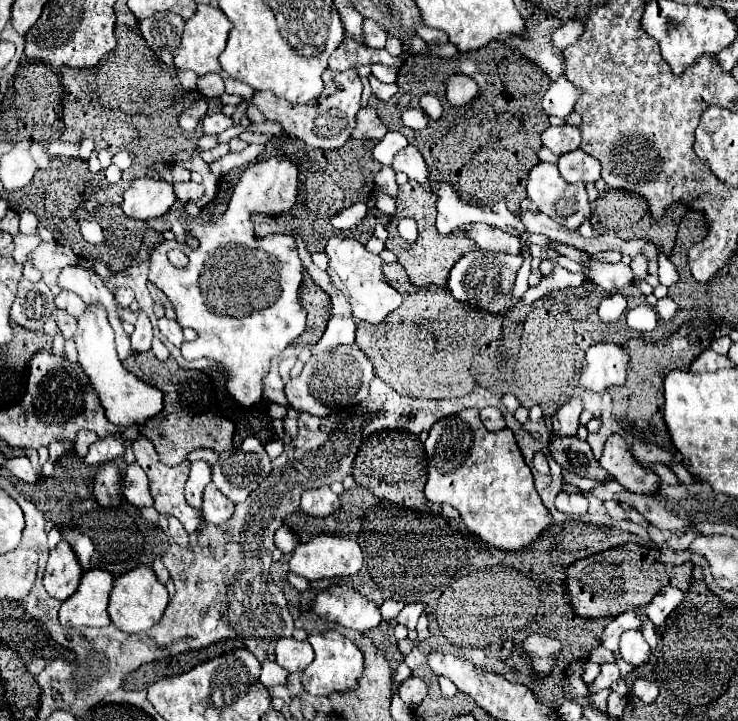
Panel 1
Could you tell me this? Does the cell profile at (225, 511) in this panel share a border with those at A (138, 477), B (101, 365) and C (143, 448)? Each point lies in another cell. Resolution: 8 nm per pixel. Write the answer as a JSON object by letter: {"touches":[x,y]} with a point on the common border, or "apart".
{"A":"apart","B":"apart","C":{"touches":[202,516]}}

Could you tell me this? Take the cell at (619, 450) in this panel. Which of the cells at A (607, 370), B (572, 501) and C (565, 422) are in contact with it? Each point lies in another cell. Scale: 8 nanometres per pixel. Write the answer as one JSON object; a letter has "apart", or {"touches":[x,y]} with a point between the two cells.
{"A":"apart","B":"apart","C":"apart"}

